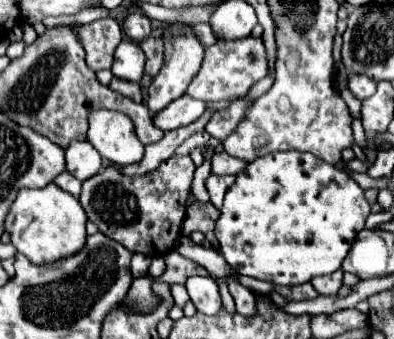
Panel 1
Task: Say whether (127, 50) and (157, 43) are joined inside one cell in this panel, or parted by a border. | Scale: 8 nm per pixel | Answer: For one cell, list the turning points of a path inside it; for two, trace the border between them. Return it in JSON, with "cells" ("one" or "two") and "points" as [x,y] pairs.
{"cells":"two","points":[[140,43],[141,48],[143,49],[143,52],[146,56],[144,73]]}

